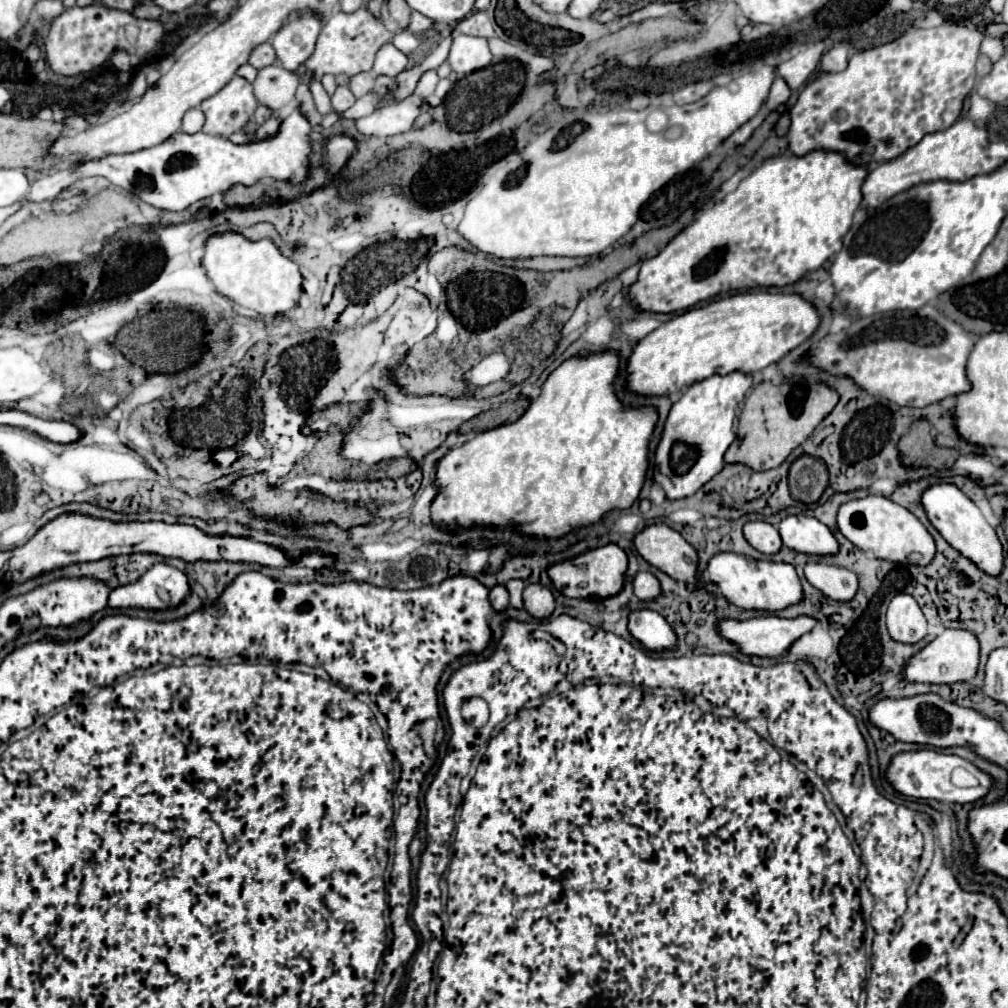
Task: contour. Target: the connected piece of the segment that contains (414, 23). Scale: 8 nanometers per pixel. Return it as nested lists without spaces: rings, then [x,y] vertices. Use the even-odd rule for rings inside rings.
[[[413,13],[413,19],[411,19],[411,23],[409,23],[409,27],[407,27],[405,31],[409,31],[409,33],[422,32],[430,29],[434,22],[434,20],[427,18],[422,14],[415,15],[415,13]]]

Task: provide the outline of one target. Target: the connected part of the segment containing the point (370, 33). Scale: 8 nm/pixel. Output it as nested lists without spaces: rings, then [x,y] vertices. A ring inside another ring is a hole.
[[[367,7],[357,9],[355,13],[343,13],[337,11],[323,27],[317,39],[317,47],[311,53],[311,57],[305,61],[307,69],[313,69],[315,81],[319,81],[325,71],[335,71],[335,67],[373,67],[373,59],[377,51],[391,43],[395,37],[395,31],[389,31],[381,17],[375,17]]]

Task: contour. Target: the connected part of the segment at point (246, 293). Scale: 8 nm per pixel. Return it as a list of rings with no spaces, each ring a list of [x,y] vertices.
[[[237,231],[213,233],[205,241],[203,267],[221,295],[227,295],[245,309],[255,309],[263,315],[277,315],[289,311],[301,293],[299,267],[281,255],[271,239],[251,241]]]

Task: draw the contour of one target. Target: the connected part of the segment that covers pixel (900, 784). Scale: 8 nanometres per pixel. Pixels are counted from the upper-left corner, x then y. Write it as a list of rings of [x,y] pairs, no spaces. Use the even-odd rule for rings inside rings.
[[[919,749],[919,751],[903,751],[893,755],[889,767],[887,767],[887,781],[893,785],[895,791],[907,795],[907,797],[915,797],[915,799],[935,799],[935,801],[945,801],[945,803],[973,803],[981,797],[985,797],[985,793],[991,787],[991,777],[983,771],[979,771],[977,767],[973,767],[969,761],[957,757],[957,755],[943,755],[937,751],[929,751],[929,749]],[[955,767],[965,767],[967,771],[975,773],[975,777],[979,779],[979,787],[969,787],[969,789],[961,789],[955,787],[951,783],[951,771]]]

